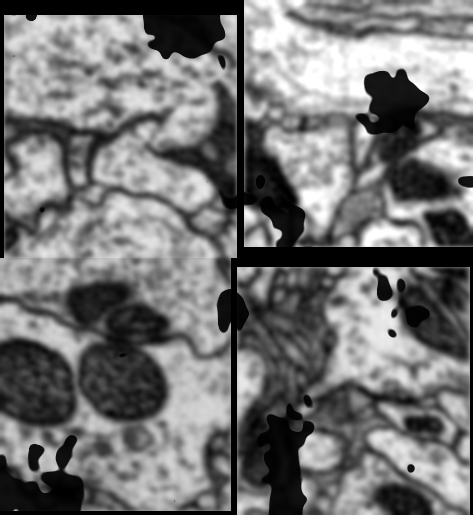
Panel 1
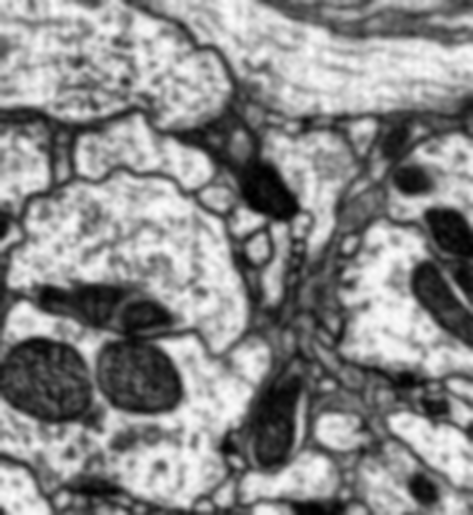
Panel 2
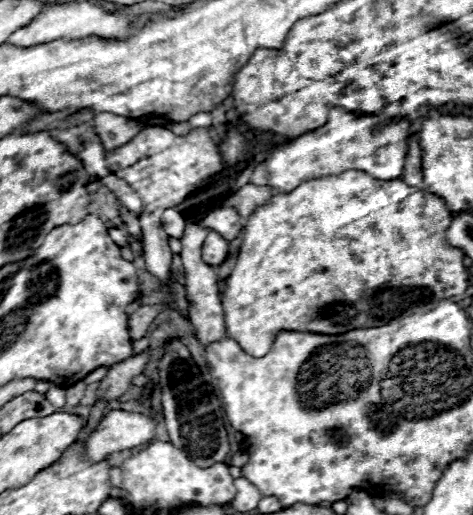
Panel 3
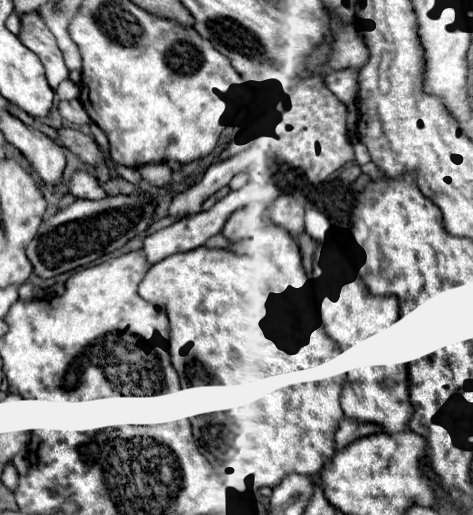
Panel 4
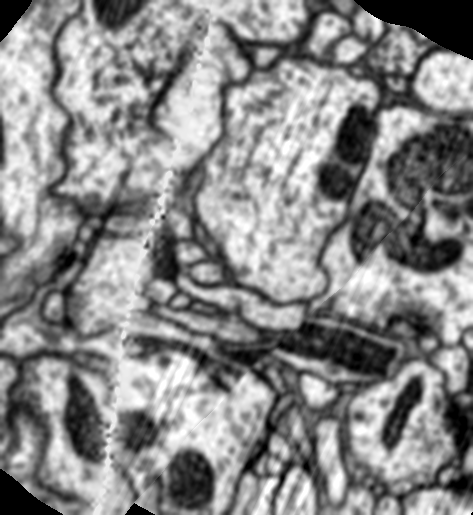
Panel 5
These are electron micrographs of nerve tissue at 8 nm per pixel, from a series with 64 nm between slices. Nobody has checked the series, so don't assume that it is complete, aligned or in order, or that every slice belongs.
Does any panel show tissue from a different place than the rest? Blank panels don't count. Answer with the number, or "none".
none

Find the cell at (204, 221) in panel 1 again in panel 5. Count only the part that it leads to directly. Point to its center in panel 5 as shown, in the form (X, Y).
(180, 225)

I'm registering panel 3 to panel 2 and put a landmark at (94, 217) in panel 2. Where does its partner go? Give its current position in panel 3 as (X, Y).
(378, 217)

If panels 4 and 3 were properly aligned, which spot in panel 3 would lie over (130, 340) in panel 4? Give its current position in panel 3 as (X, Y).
(309, 371)

